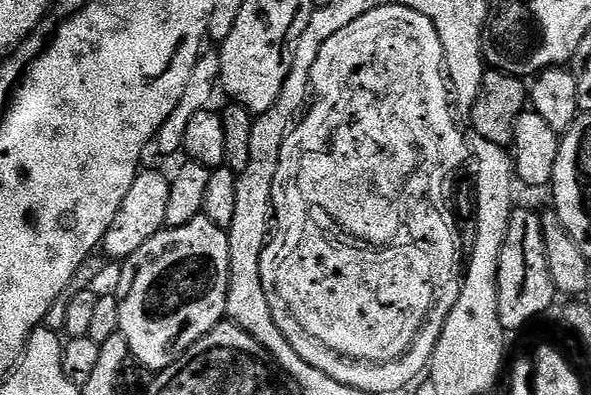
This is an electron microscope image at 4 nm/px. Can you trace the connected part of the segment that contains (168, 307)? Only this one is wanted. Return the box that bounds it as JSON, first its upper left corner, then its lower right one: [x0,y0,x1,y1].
[116,216,230,371]

